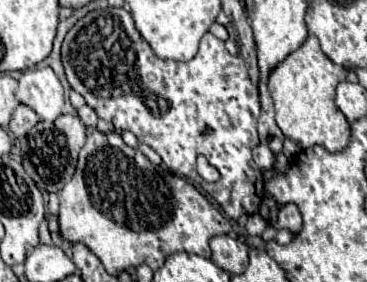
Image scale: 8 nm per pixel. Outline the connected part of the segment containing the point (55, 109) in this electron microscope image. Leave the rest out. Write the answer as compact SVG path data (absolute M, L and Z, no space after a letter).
M52 68L26 70L20 76L16 98L30 106L42 120L54 120L64 110L64 90Z

